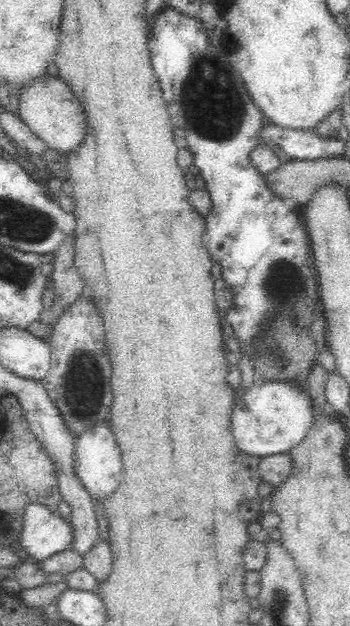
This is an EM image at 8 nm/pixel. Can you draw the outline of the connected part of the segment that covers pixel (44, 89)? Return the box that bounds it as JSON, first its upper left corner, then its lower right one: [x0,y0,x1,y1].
[19,75,89,156]

